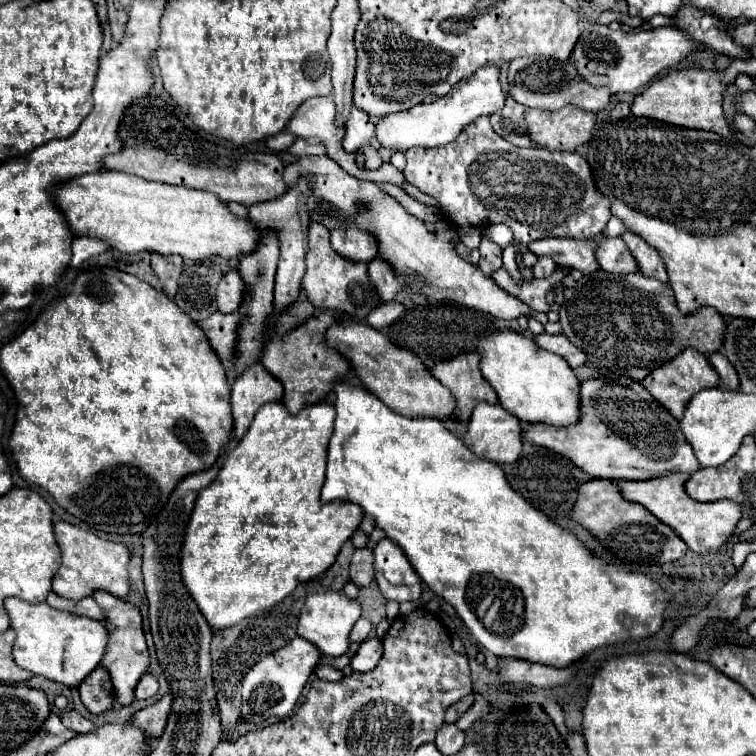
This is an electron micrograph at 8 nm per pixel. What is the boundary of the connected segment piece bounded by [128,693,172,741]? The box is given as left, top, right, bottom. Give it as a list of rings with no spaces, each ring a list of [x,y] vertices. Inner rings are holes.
[[[172,693],[164,695],[164,697],[162,697],[158,703],[154,703],[152,707],[146,707],[146,709],[134,713],[132,721],[128,721],[128,723],[136,725],[136,727],[142,727],[142,729],[148,733],[150,741],[154,741],[154,739],[158,739],[158,735],[164,731],[170,713],[172,713]]]

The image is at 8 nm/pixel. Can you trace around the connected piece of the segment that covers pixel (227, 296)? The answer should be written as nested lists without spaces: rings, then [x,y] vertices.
[[[230,269],[222,281],[218,283],[216,289],[216,303],[218,303],[218,311],[220,313],[232,313],[236,311],[242,301],[244,301],[244,293],[246,293],[246,285],[238,273],[238,269]]]

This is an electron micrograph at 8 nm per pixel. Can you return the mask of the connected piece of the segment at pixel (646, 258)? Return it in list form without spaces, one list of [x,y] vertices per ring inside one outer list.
[[[626,231],[622,235],[622,239],[628,245],[628,249],[632,251],[632,255],[636,257],[636,261],[640,265],[640,273],[648,275],[648,277],[656,277],[666,283],[666,265],[664,265],[660,253],[632,231]]]

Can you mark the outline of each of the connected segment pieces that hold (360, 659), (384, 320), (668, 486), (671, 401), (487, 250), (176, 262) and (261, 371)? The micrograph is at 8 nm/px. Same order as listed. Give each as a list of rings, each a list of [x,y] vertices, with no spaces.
[[[374,637],[374,639],[362,641],[362,645],[358,647],[350,665],[354,671],[366,673],[366,671],[372,671],[380,659],[382,659],[382,641]]]
[[[388,301],[388,303],[376,307],[376,309],[366,317],[366,321],[368,321],[368,325],[372,325],[374,329],[382,329],[382,327],[392,325],[402,313],[404,313],[404,305],[402,305],[402,303],[398,303],[398,301]]]
[[[672,473],[646,481],[616,481],[628,501],[636,501],[644,505],[652,515],[656,515],[666,525],[674,527],[676,533],[684,539],[684,543],[696,553],[716,553],[726,541],[732,539],[738,521],[742,519],[742,509],[732,499],[720,499],[714,503],[700,503],[688,497],[684,483],[688,481],[688,473]]]
[[[684,349],[684,353],[676,355],[672,361],[664,363],[660,369],[654,369],[644,381],[642,385],[676,417],[682,419],[684,409],[688,405],[688,401],[694,397],[694,393],[702,391],[702,389],[710,389],[710,387],[718,387],[718,373],[714,371],[714,367],[708,363],[708,359],[702,353],[696,353],[696,349]]]
[[[482,229],[482,241],[480,241],[480,271],[484,275],[492,275],[496,269],[502,267],[502,249],[486,237],[488,229]]]
[[[152,253],[152,269],[160,277],[164,291],[170,297],[174,297],[176,287],[178,287],[178,279],[180,279],[180,271],[182,271],[182,259],[176,255],[166,257],[166,255]]]
[[[256,361],[242,371],[232,385],[232,415],[234,415],[234,439],[232,445],[244,437],[254,413],[270,401],[282,399],[282,385],[276,381],[266,367]]]

